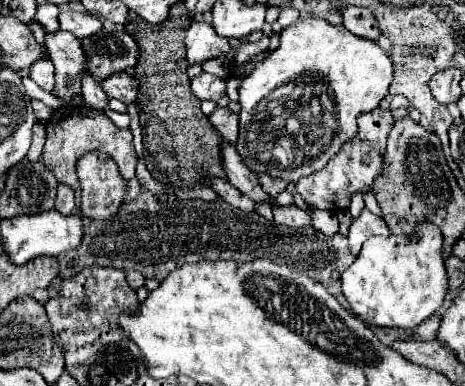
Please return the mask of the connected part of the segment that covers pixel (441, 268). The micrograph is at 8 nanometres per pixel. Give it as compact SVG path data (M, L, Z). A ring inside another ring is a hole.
M422 222L418 236L398 242L394 234L372 236L364 242L356 260L342 274L342 294L352 312L378 328L416 328L432 316L448 292L448 276L442 258L442 234Z

